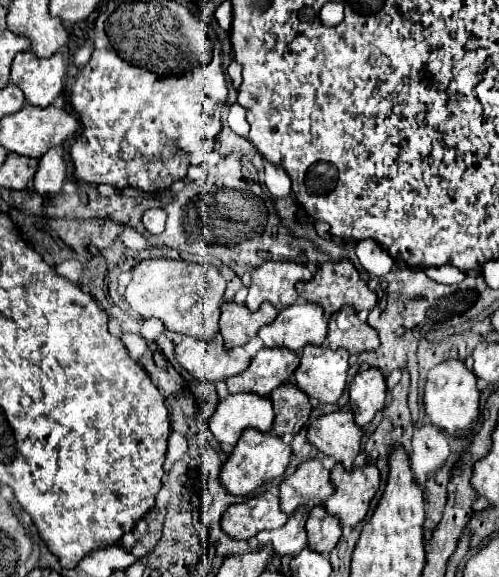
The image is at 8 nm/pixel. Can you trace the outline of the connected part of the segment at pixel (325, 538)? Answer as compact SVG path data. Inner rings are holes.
M315 505L309 511L309 519L305 525L307 545L317 553L331 553L341 537L341 525L337 525L337 517L329 515L323 507Z

